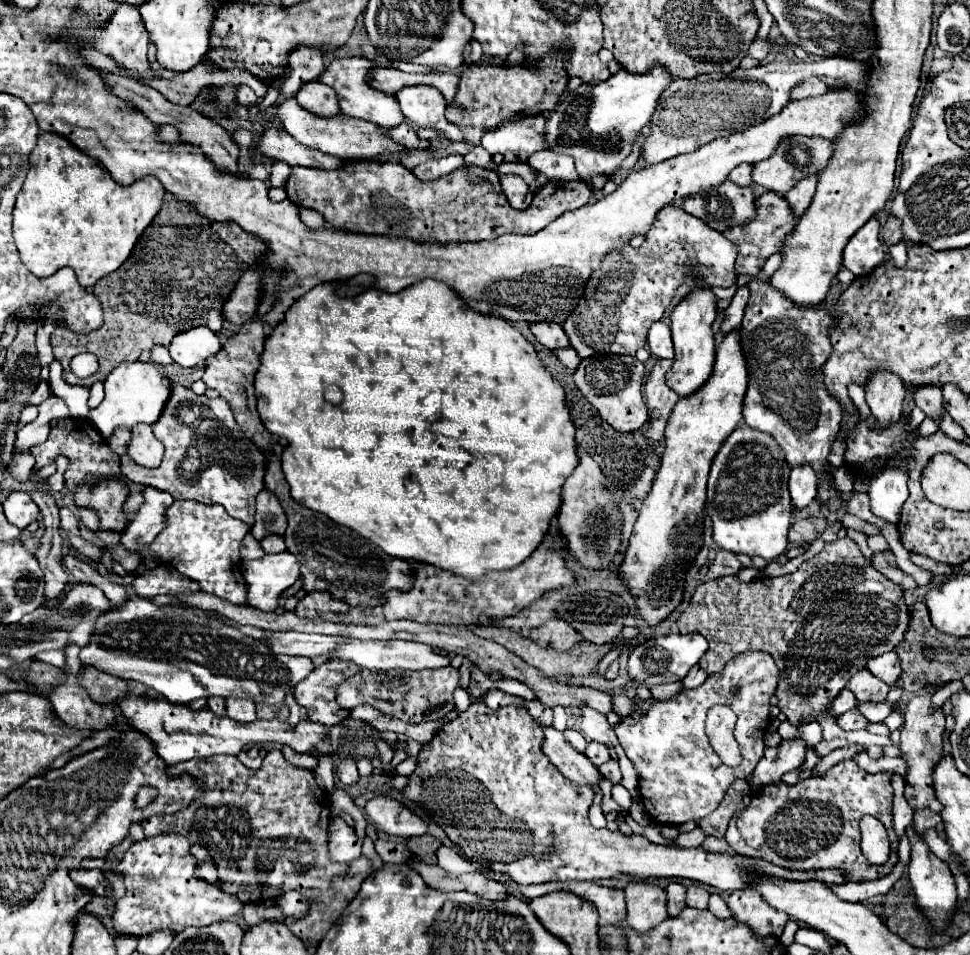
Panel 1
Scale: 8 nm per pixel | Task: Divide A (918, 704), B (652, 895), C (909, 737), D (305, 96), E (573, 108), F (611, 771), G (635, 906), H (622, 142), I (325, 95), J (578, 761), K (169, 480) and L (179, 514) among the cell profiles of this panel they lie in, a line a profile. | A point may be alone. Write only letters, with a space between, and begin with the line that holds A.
A C
B G
D I
E H
F
J
K
L

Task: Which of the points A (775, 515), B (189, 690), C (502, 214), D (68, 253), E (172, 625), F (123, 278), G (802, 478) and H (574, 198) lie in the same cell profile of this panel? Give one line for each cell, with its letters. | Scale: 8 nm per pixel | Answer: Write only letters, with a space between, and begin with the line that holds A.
A
B E
C H
D
F
G

